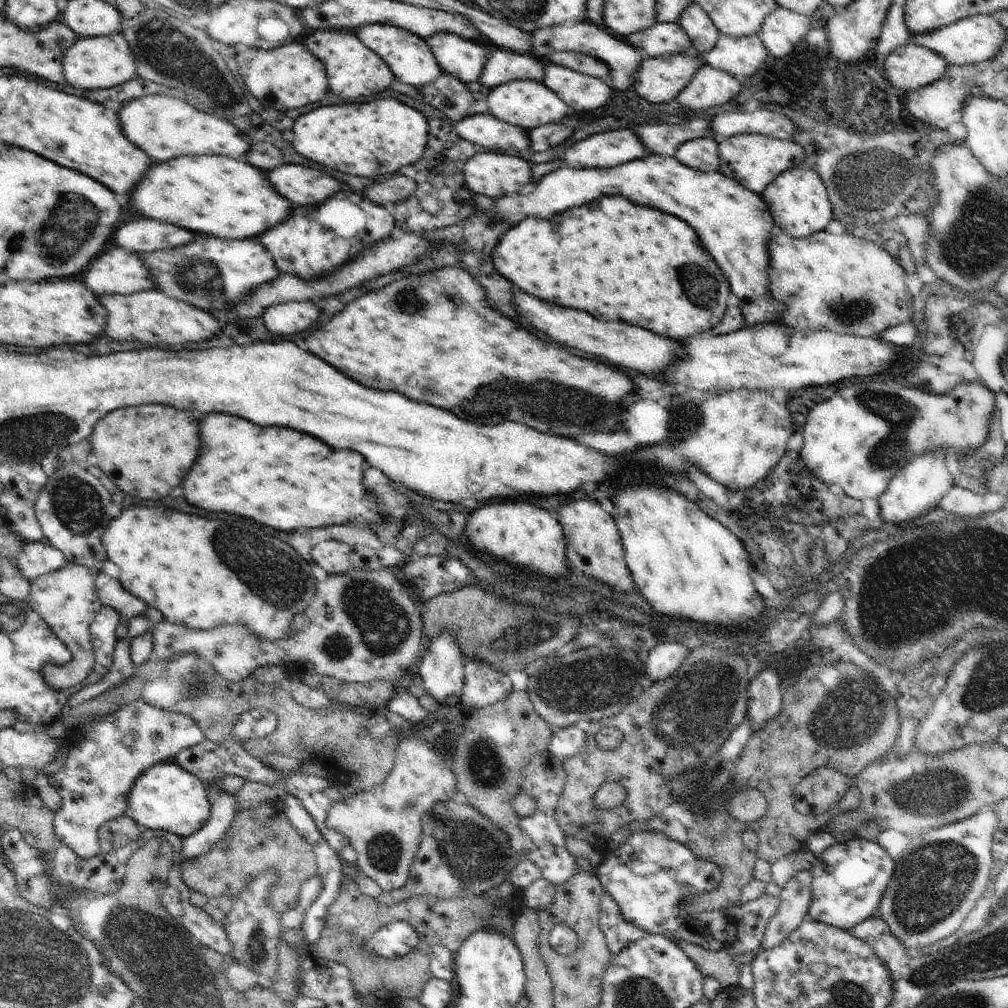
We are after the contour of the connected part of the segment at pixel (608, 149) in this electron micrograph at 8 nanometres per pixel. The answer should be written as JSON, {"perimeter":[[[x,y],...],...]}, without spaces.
{"perimeter":[[[628,127],[589,136],[572,145],[562,160],[575,169],[609,169],[650,154],[654,153],[644,146],[634,128]]]}

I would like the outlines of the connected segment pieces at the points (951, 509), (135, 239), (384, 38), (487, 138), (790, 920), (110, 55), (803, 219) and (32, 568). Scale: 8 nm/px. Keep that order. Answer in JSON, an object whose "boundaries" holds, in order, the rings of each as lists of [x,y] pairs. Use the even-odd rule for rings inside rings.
{"boundaries":[[[[952,486],[950,491],[940,500],[939,507],[952,516],[982,516],[988,510],[990,510],[990,513],[994,512],[994,510],[1000,510],[999,506],[1004,506],[1006,501],[1007,496],[1000,494],[978,496],[978,494],[966,489]]],[[[142,217],[121,224],[115,230],[114,244],[116,248],[124,247],[131,253],[141,254],[182,246],[196,236],[185,228]]],[[[374,23],[361,26],[354,33],[360,42],[364,43],[364,46],[375,52],[388,65],[396,79],[410,88],[416,88],[416,90],[422,88],[434,82],[443,73],[428,43],[407,30],[397,26]]],[[[477,114],[455,123],[454,130],[466,140],[482,145],[486,150],[514,152],[530,149],[529,130],[509,125],[490,114]]],[[[802,871],[791,878],[781,890],[781,903],[766,926],[761,942],[762,950],[767,951],[778,946],[805,921],[811,903],[812,882],[812,873]]],[[[121,32],[103,37],[79,37],[65,51],[63,71],[67,84],[85,91],[116,88],[137,77],[135,56],[126,37]]],[[[796,167],[785,170],[766,188],[762,196],[767,202],[768,210],[776,226],[795,239],[803,239],[826,231],[830,220],[835,218],[837,211],[831,199],[828,198],[827,188],[823,180],[813,170]]],[[[25,542],[16,562],[20,574],[28,581],[55,572],[68,564],[64,554],[47,542]]]]}

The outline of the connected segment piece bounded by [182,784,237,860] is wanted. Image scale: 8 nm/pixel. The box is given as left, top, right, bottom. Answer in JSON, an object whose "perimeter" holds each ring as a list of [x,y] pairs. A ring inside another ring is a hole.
{"perimeter":[[[218,784],[210,788],[211,814],[208,822],[183,842],[183,860],[194,860],[210,851],[210,848],[225,837],[226,830],[233,824],[236,816],[237,794],[223,791]]]}

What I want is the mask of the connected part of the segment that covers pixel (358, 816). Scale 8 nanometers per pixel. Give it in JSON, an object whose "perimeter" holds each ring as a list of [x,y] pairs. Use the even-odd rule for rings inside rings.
{"perimeter":[[[412,733],[411,739],[402,740],[395,749],[395,763],[386,780],[372,790],[358,791],[348,800],[336,802],[326,820],[328,828],[344,834],[357,853],[355,866],[368,878],[372,878],[383,891],[393,891],[405,885],[410,867],[423,837],[423,818],[437,802],[452,801],[457,794],[458,780],[451,768],[452,753],[444,755],[429,743],[424,743]]]}

